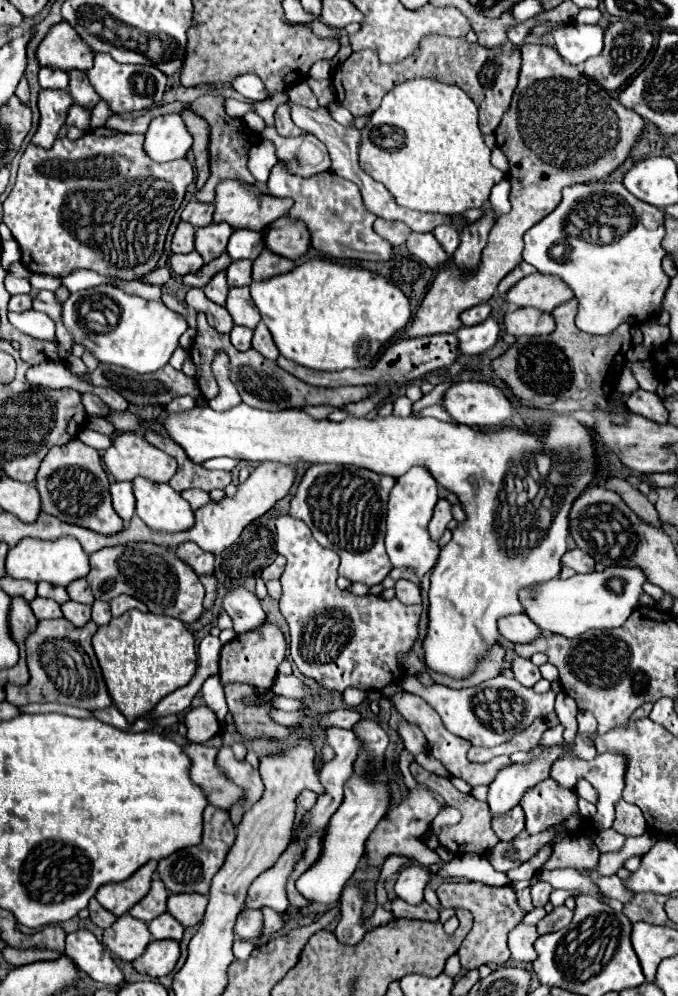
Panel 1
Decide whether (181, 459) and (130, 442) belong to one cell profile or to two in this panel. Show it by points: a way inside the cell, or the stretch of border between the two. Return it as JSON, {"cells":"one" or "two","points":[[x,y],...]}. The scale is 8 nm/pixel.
{"cells":"two","points":[[143,435],[148,440],[148,443],[171,455],[176,460],[177,471],[168,482]]}

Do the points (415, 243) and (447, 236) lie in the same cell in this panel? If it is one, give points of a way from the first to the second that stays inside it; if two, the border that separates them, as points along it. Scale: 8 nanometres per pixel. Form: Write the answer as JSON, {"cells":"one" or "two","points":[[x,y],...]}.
{"cells":"two","points":[[433,233],[434,237],[436,237],[436,239],[438,240],[438,243],[440,243],[440,245],[444,248],[444,251],[451,258]]}

